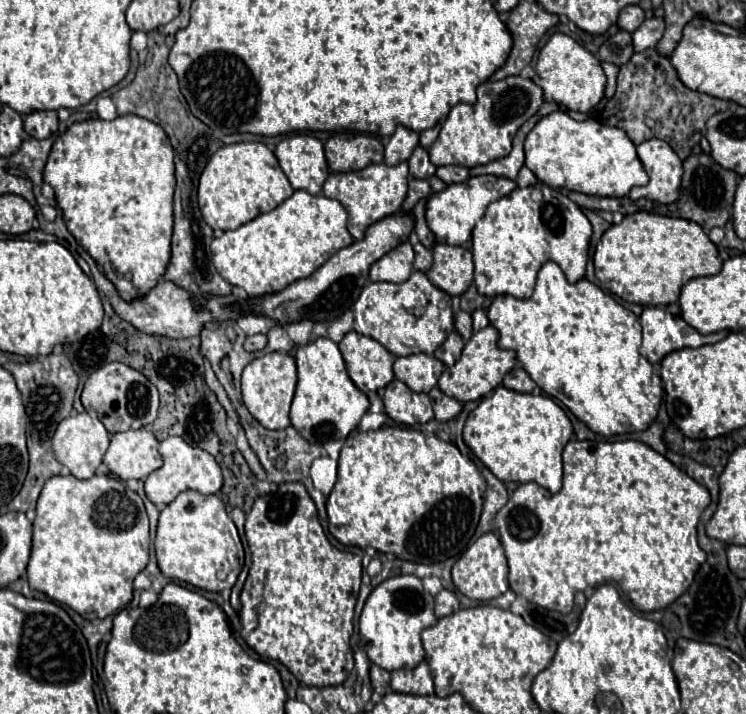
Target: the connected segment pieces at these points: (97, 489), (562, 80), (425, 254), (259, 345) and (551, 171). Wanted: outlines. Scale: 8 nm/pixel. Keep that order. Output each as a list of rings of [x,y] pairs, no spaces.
[[[56,475],[46,481],[38,497],[32,555],[28,561],[28,581],[32,589],[68,605],[84,619],[104,619],[124,609],[132,601],[132,581],[148,565],[148,549],[148,515],[138,493],[108,475],[94,475],[86,481],[76,479],[74,475]]]
[[[556,33],[542,47],[536,61],[536,85],[542,87],[546,101],[556,101],[566,105],[570,111],[588,113],[604,95],[606,75],[602,71],[602,63],[588,49],[578,45],[572,37],[564,33]]]
[[[422,243],[414,245],[414,251],[416,251],[416,259],[414,259],[414,269],[416,271],[428,271],[432,267],[432,251],[428,251]]]
[[[252,335],[252,337],[246,337],[244,341],[246,351],[260,351],[264,347],[266,347],[266,335]]]
[[[552,111],[528,133],[524,149],[526,167],[552,187],[564,187],[596,197],[624,197],[632,187],[648,183],[648,175],[630,137],[622,129],[600,125],[596,119],[574,121],[562,111]]]

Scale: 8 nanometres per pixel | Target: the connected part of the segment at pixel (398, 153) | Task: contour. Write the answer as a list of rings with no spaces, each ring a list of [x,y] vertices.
[[[398,125],[394,135],[390,137],[384,153],[384,163],[386,165],[398,165],[402,161],[408,161],[412,151],[418,147],[418,133]]]

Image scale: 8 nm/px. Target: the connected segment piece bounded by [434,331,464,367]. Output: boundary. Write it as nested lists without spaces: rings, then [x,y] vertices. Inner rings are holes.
[[[452,331],[452,333],[448,335],[448,339],[436,349],[434,357],[440,359],[444,365],[450,367],[450,365],[454,365],[454,363],[460,359],[462,349],[464,349],[464,341],[462,341],[460,333],[458,333],[458,331]]]

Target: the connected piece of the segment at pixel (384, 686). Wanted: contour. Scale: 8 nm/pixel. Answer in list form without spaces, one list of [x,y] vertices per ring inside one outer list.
[[[378,665],[370,667],[370,679],[372,679],[372,687],[376,693],[384,695],[390,691],[390,673]]]

